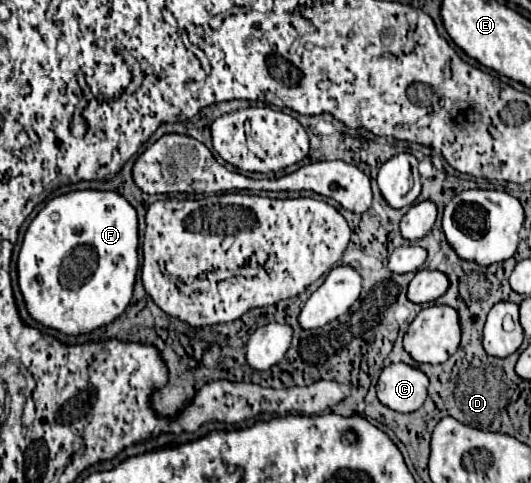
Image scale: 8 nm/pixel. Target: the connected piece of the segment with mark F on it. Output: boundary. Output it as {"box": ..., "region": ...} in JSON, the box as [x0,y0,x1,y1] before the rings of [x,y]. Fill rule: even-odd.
{"box":[17,190,139,336],"region":[[[79,190],[49,200],[29,224],[17,260],[17,282],[29,316],[45,328],[55,328],[67,336],[91,334],[93,330],[105,328],[131,302],[133,284],[139,268],[137,246],[137,212],[117,192]]]}

